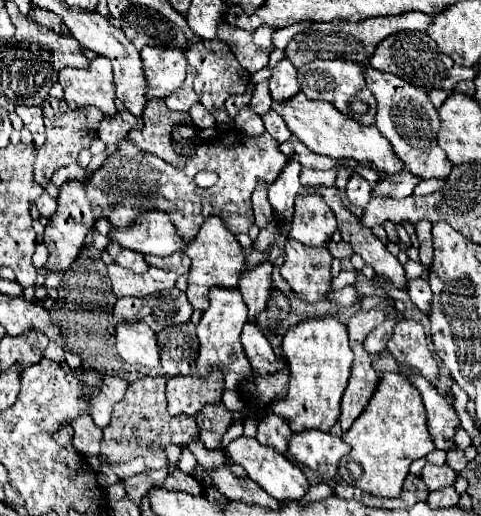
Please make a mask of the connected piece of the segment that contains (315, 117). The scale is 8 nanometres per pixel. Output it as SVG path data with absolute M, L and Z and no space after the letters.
M300 91L298 95L294 95L286 103L272 103L272 109L280 117L284 117L290 131L310 151L314 151L318 155L328 155L332 159L346 159L346 161L366 163L366 165L372 165L372 169L376 169L380 173L390 173L390 175L396 175L396 173L400 173L400 169L404 169L404 163L396 157L396 153L392 151L392 145L386 141L386 137L380 135L376 125L366 127L366 125L346 117L344 113L340 113L328 101L312 101L312 99L304 97L304 93Z

